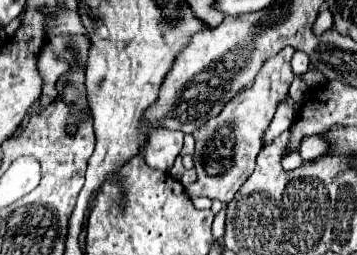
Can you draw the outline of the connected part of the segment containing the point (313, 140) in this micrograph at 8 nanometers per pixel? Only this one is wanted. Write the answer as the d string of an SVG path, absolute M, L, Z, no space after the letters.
M307 137L301 141L301 147L299 147L299 153L305 163L311 163L327 155L327 151L329 151L329 143L323 137Z

